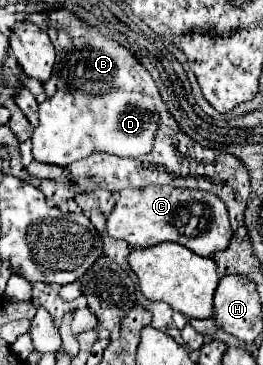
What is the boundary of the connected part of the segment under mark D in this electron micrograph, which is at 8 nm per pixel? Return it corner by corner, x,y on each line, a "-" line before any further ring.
75,90
75,94
59,92
39,104
39,126
31,138
33,158
43,164
65,168
89,156
93,150
117,156
141,156
151,152
157,122
153,100
137,92
115,90
105,96
89,96
81,90

